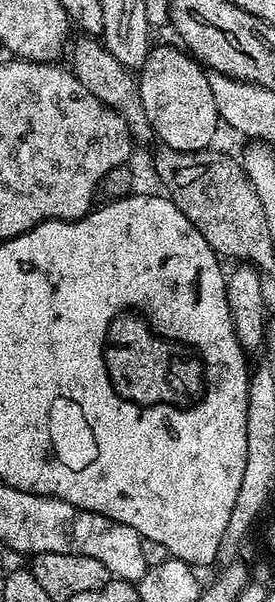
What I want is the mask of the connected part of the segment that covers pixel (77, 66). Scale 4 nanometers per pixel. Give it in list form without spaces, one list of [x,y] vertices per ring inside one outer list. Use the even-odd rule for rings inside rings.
[[[82,35],[79,38],[78,42],[76,42],[77,40],[73,42],[68,53],[68,58],[70,57],[68,65],[76,75],[76,79],[80,79],[80,83],[84,83],[84,87],[88,87],[88,91],[92,91],[92,95],[96,95],[96,99],[100,99],[100,103],[112,107],[126,120],[130,136],[135,142],[151,140],[148,115],[144,115],[144,107],[140,103],[137,76],[131,70],[126,69],[125,65],[105,48],[97,36]]]

